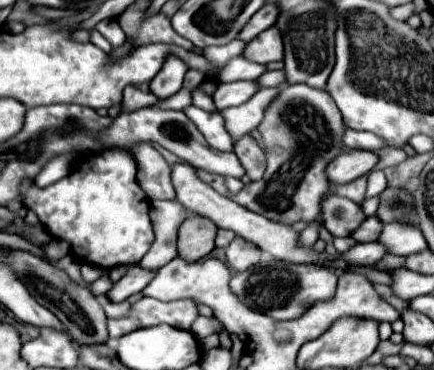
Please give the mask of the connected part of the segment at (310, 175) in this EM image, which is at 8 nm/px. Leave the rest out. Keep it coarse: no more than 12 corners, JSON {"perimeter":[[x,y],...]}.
{"perimeter":[[285,85],[259,133],[261,181],[217,193],[285,225],[321,211],[341,153],[341,111],[323,89]]}

